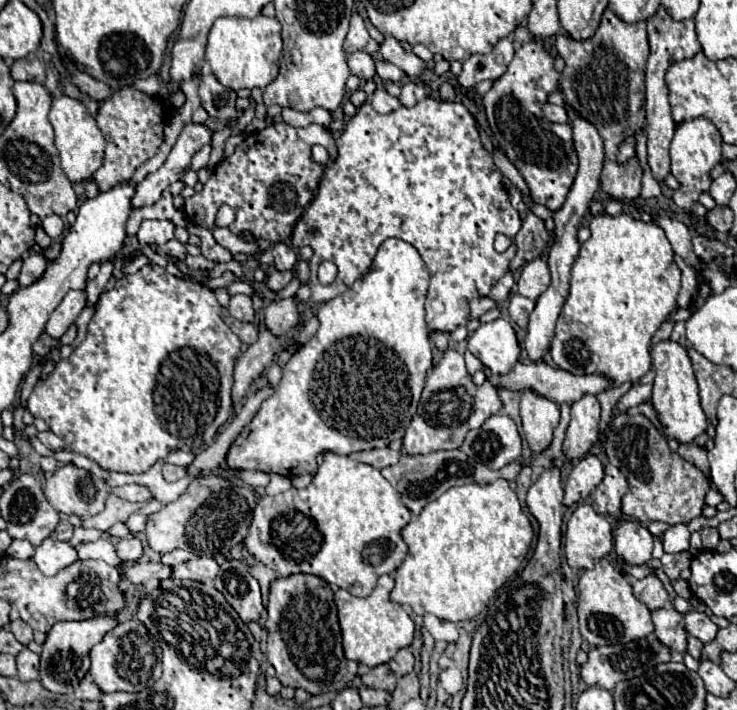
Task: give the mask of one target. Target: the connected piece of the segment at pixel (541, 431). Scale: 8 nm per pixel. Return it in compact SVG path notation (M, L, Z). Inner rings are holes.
M523 389L521 391L521 421L523 421L523 433L533 453L539 453L553 439L553 429L559 423L559 405L535 393L533 389Z

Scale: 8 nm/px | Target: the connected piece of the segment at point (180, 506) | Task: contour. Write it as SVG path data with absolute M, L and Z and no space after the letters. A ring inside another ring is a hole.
M215 475L201 477L193 481L177 501L167 503L161 511L149 515L145 527L147 543L161 555L173 549L185 549L199 557L213 559L219 555L227 555L247 537L255 505L257 497L253 487Z

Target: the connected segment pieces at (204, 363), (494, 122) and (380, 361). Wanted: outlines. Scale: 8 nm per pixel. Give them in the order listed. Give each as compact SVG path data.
M149 263L143 269L139 269L135 275L127 275L125 279L117 281L111 291L105 291L97 301L97 311L93 319L87 325L87 337L73 349L69 359L61 359L55 369L47 375L47 379L39 379L39 383L33 387L33 393L27 401L27 407L33 417L43 419L51 431L65 441L65 447L81 453L89 459L93 459L99 467L107 471L119 471L119 473L145 473L155 465L159 459L165 459L169 451L183 449L183 451L195 451L203 445L211 445L219 427L227 423L227 419L233 413L233 399L231 399L231 387L233 387L233 367L241 355L241 341L237 335L231 333L231 329L221 321L221 305L215 297L215 293L203 285L203 283L189 283L183 279L177 279L169 275L163 267Z
M533 39L515 51L505 75L483 95L483 107L495 145L503 149L507 159L527 181L533 203L545 205L549 211L557 211L565 203L577 173L577 155L571 151L571 125L551 123L543 115L547 97L561 91L559 79L561 75L555 71L553 55L541 41Z
M401 239L383 241L383 245L379 247L377 257L371 265L371 271L367 275L363 275L361 279L357 279L343 295L319 305L319 311L317 311L317 319L321 323L319 331L315 333L315 337L311 341L301 345L297 349L297 353L289 359L289 363L283 367L283 377L281 377L279 385L275 387L275 393L267 401L263 401L263 405L257 411L257 415L253 417L253 421L249 425L245 425L243 431L237 435L237 439L229 447L225 465L229 469L255 469L255 471L277 473L281 477L293 479L297 475L315 475L317 473L317 455L323 451L331 451L335 455L351 455L355 451L369 451L375 447L387 447L391 441L401 439L407 425L411 423L411 419L417 411L417 403L419 403L419 397L421 397L421 391L425 385L427 371L431 369L431 359L433 359L433 349L431 349L429 329L425 323L425 309L423 309L427 287L429 287L429 273L427 273L423 259L417 253L417 249L413 245L401 241Z

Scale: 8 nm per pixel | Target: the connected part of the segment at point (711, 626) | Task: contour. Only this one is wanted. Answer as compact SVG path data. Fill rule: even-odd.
M689 611L683 617L683 623L685 623L687 633L693 635L693 637L697 637L703 643L713 641L715 635L717 635L717 625L705 613L701 613L701 611Z

